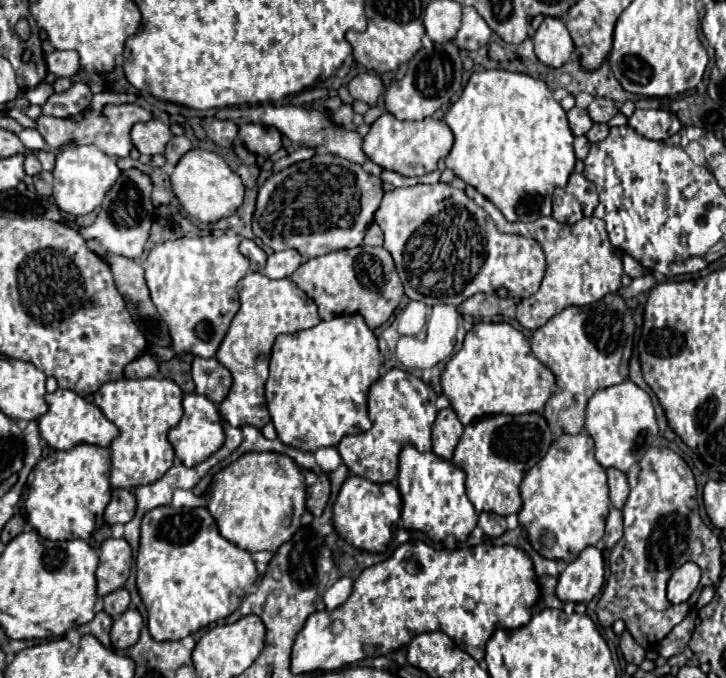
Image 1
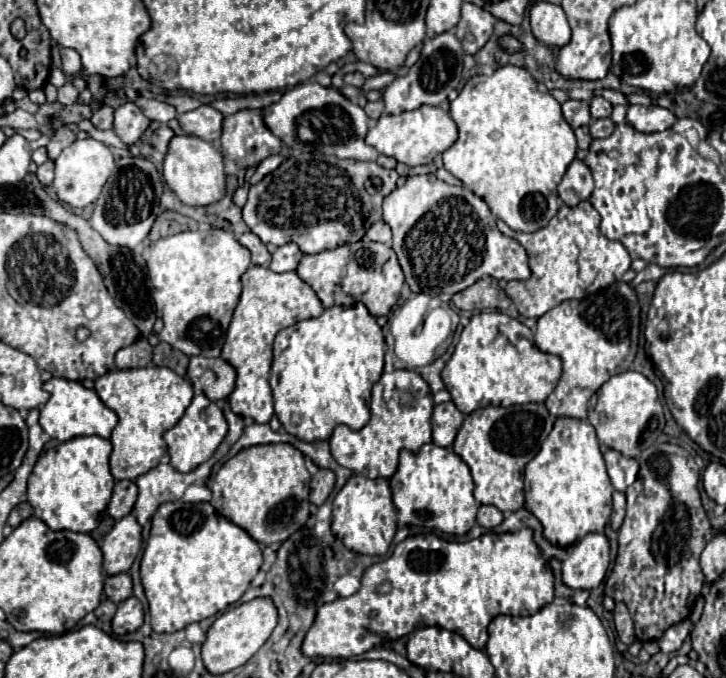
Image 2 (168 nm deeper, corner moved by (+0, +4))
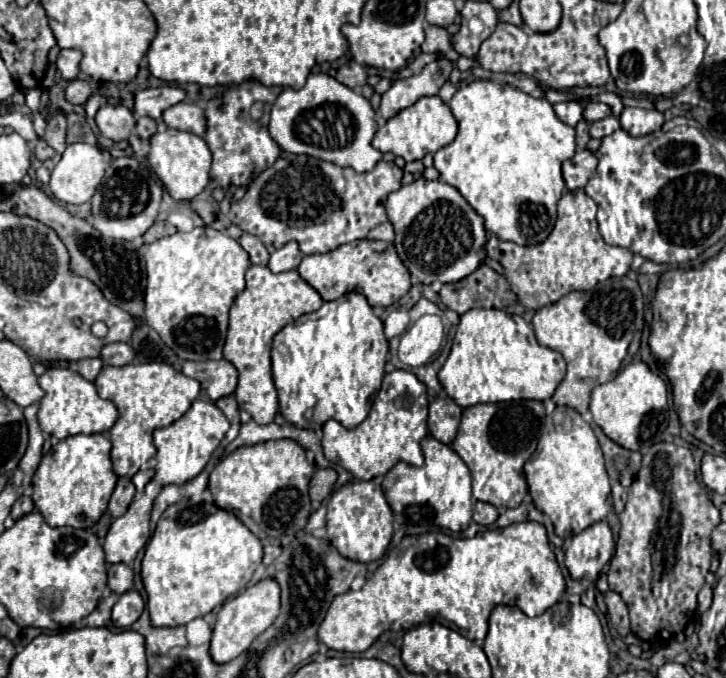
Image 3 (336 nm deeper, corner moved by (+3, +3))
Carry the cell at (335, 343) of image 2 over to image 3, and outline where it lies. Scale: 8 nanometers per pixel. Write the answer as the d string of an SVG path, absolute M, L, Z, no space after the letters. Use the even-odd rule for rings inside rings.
M348 292L338 300L324 302L316 312L302 314L298 320L286 324L272 346L272 374L278 390L280 412L298 428L320 430L324 422L338 420L346 428L356 428L370 412L374 396L380 390L384 364L388 360L388 340L382 330L382 320L374 314L366 296Z

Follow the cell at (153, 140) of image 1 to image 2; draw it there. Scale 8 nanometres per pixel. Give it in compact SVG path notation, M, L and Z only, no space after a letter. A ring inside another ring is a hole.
M125 103L115 109L115 133L125 145L133 145L141 141L141 135L149 129L151 121L141 113L135 103Z

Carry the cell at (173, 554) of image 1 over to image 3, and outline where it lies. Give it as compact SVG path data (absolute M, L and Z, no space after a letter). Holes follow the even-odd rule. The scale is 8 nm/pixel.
M176 502L162 514L142 558L152 626L182 626L244 590L262 562L262 542L242 520L216 504Z

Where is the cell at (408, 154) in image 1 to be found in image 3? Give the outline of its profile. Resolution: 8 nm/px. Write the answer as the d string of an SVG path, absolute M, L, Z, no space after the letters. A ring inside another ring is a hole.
M424 96L416 104L398 112L392 120L388 120L376 132L372 146L378 148L380 152L392 152L394 156L402 156L406 162L412 162L412 160L422 160L428 152L436 152L442 146L450 144L456 136L456 130L458 122L448 104L444 104L440 96Z

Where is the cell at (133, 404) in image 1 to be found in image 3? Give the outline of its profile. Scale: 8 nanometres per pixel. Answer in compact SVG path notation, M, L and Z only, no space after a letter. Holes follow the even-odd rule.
M164 362L104 366L94 384L98 388L98 394L112 400L120 412L116 424L108 430L112 442L112 464L118 476L134 476L140 466L156 454L152 432L156 428L170 426L180 416L184 416L190 410L192 402L202 394L198 380L184 376Z

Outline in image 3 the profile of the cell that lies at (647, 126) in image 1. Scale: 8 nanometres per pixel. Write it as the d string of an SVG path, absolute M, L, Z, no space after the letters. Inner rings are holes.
M624 108L620 114L620 124L630 136L646 136L658 132L664 124L664 114L658 110L642 108Z

